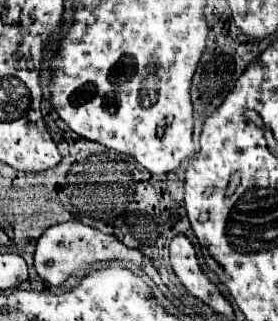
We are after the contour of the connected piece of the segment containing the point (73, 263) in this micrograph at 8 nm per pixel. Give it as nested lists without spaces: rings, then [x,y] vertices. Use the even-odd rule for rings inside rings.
[[[67,221],[67,223],[57,223],[49,227],[37,241],[35,249],[35,271],[53,287],[61,287],[75,271],[85,269],[93,263],[103,263],[103,261],[123,261],[123,263],[135,263],[139,265],[143,261],[143,253],[123,245],[115,235],[101,233],[99,229],[93,229],[89,225],[83,225],[79,221]]]

